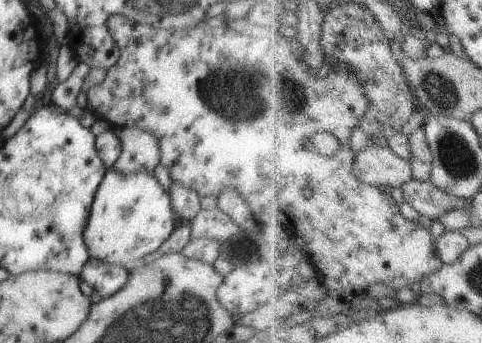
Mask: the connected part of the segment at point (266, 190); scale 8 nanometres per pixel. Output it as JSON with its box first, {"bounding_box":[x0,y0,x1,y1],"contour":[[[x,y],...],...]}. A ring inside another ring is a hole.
{"bounding_box":[87,17,445,301],"contour":[[[109,17],[107,29],[120,49],[120,56],[117,63],[106,71],[104,81],[98,85],[93,85],[87,91],[87,107],[93,111],[98,119],[105,120],[115,130],[123,127],[139,127],[143,131],[153,133],[159,141],[160,163],[169,171],[172,181],[187,187],[187,189],[197,191],[199,197],[207,197],[207,195],[218,197],[227,189],[237,189],[239,195],[246,203],[249,203],[247,205],[248,211],[249,209],[283,211],[287,217],[291,217],[293,221],[287,223],[287,241],[283,244],[291,247],[313,264],[331,296],[336,296],[343,301],[353,301],[357,295],[366,295],[373,285],[379,285],[379,283],[384,283],[396,291],[401,291],[403,287],[411,287],[417,281],[421,282],[425,277],[437,273],[445,263],[436,250],[436,240],[431,236],[431,230],[423,227],[421,223],[409,221],[401,211],[401,203],[397,203],[395,197],[391,197],[391,194],[387,193],[384,187],[363,183],[354,172],[359,154],[355,153],[351,147],[351,137],[355,128],[359,126],[359,121],[367,115],[369,103],[373,105],[373,100],[369,99],[369,95],[365,93],[364,83],[359,81],[359,74],[351,71],[349,67],[345,67],[343,63],[335,65],[335,61],[329,61],[327,58],[323,61],[304,61],[298,55],[298,41],[293,33],[253,35],[248,41],[241,41],[241,53],[233,53],[233,57],[229,57],[229,49],[225,49],[225,41],[221,41],[221,37],[225,37],[225,29],[209,29],[213,25],[214,21],[208,22],[206,25],[196,24],[188,28],[164,30],[155,25],[135,21],[131,17]],[[321,131],[323,133],[331,131],[335,137],[341,139],[341,149],[337,153],[323,155],[309,145],[313,141],[313,135],[321,133]]]}

